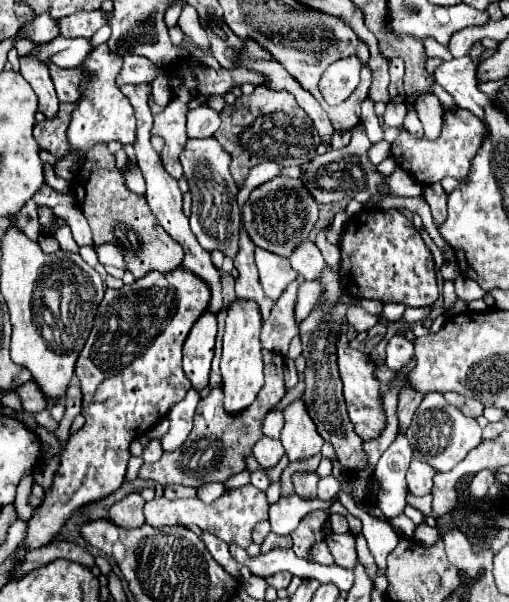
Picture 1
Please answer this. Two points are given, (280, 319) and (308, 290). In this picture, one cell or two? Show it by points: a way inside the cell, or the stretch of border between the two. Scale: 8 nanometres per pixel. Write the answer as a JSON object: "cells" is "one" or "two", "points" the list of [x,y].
{"cells":"two","points":[[298,324],[296,322],[296,304],[298,288],[300,285]]}

